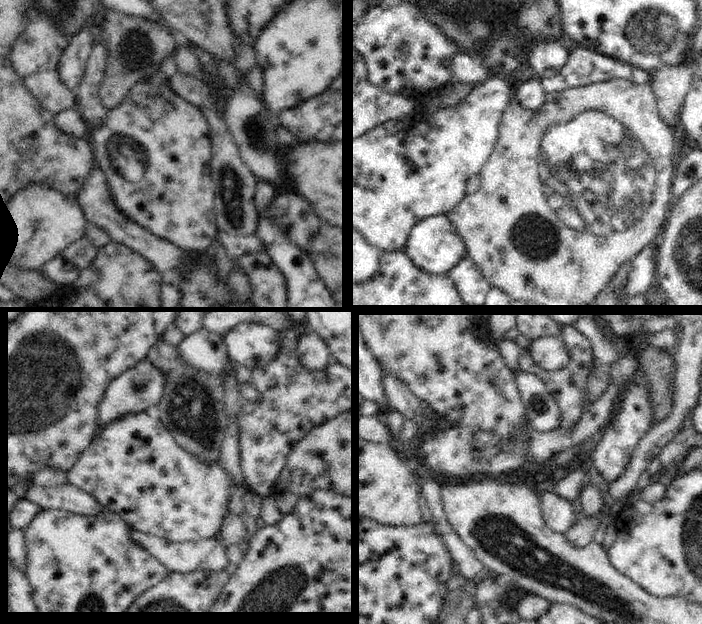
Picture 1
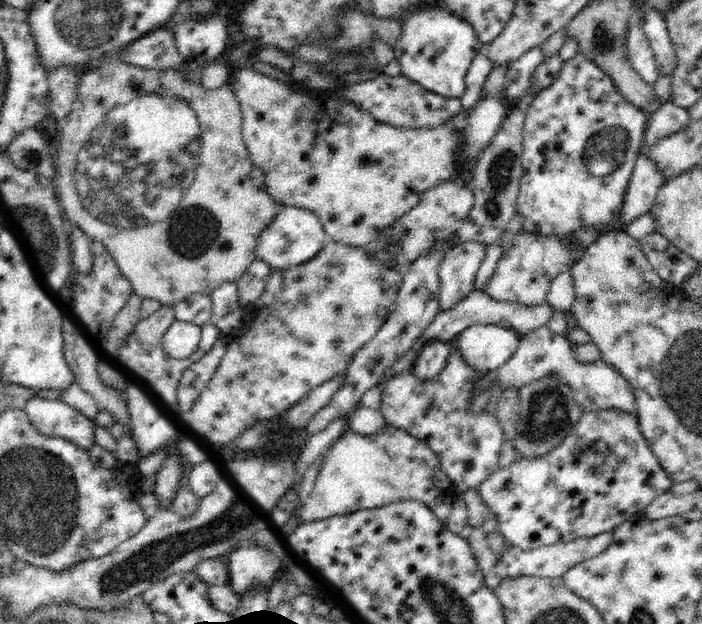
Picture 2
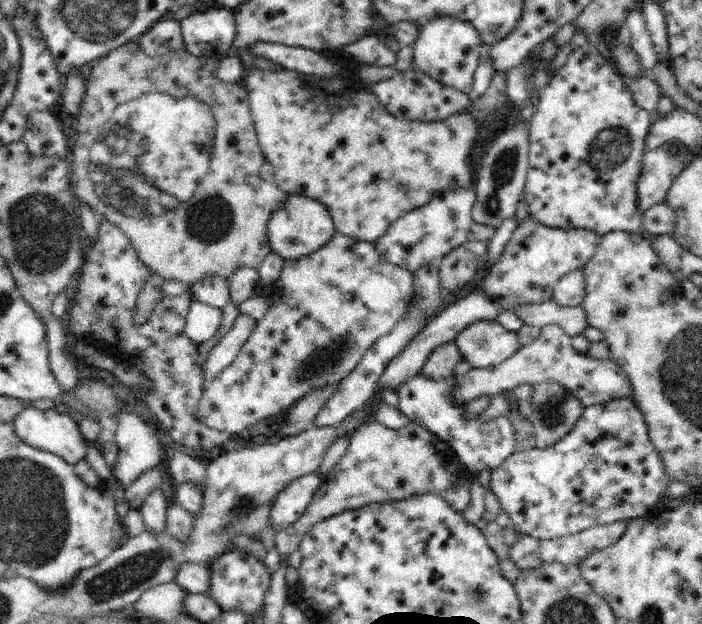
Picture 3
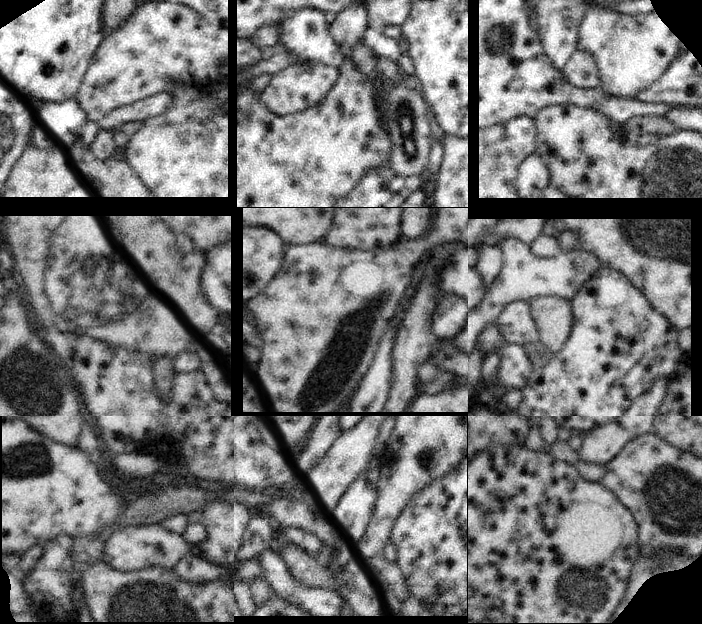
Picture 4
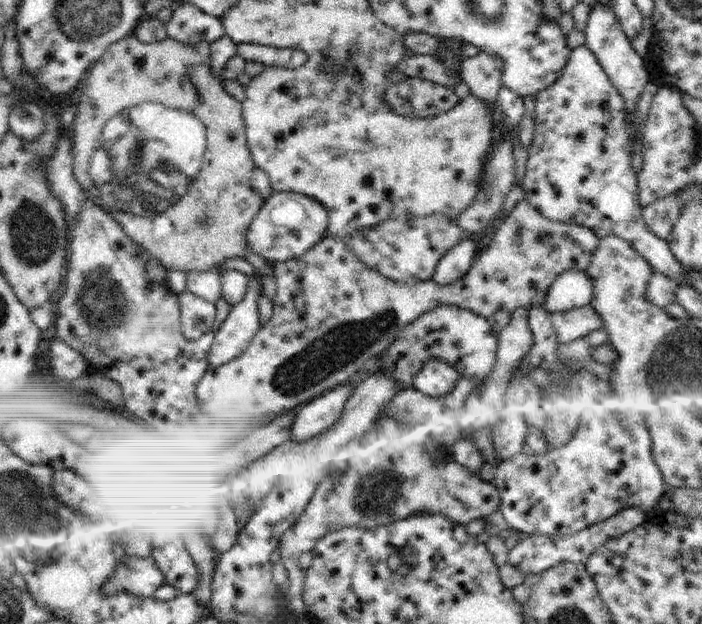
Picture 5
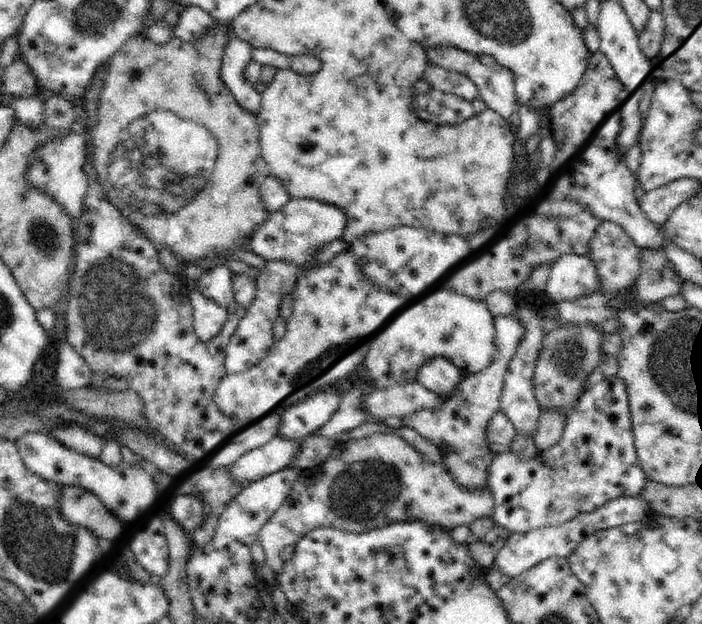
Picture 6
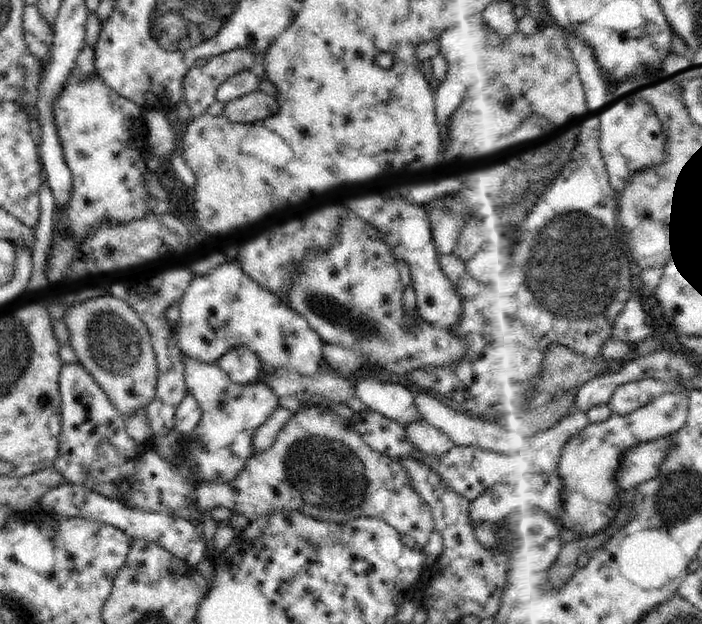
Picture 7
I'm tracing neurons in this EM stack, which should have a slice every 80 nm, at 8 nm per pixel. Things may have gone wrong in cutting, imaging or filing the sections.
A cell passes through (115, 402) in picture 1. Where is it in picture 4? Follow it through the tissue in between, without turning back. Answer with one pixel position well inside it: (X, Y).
(524, 276)

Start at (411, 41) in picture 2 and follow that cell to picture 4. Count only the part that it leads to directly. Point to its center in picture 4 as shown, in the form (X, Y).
(306, 32)

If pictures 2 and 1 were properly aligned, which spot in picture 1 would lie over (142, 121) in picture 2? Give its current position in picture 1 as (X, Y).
(596, 132)

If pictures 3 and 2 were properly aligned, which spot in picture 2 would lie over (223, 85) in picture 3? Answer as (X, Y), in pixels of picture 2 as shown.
(215, 91)

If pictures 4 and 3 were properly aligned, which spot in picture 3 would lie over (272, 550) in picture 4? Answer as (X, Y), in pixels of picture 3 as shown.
(163, 505)

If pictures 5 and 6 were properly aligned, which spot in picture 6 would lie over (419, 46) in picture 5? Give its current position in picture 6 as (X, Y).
(434, 55)

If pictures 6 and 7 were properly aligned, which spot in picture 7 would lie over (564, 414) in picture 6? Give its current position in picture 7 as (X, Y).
(122, 401)

